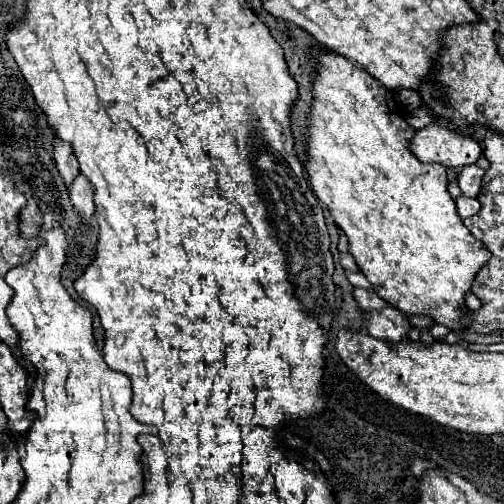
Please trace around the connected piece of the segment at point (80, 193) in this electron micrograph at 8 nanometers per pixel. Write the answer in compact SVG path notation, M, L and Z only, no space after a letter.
M80 174L70 186L70 202L82 222L90 222L90 218L96 210L92 196L94 196L94 186L90 184L90 180L86 176Z

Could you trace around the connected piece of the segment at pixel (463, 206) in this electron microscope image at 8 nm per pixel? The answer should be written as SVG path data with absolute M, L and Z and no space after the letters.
M460 196L460 198L456 198L456 208L458 208L458 214L462 218L470 218L470 216L480 212L480 200L478 198L468 198L468 196Z

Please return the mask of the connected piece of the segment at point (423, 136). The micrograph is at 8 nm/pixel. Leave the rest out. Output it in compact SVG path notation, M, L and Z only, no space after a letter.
M438 124L418 130L410 148L420 162L438 162L446 168L476 164L482 156L482 146L474 136L464 136Z

